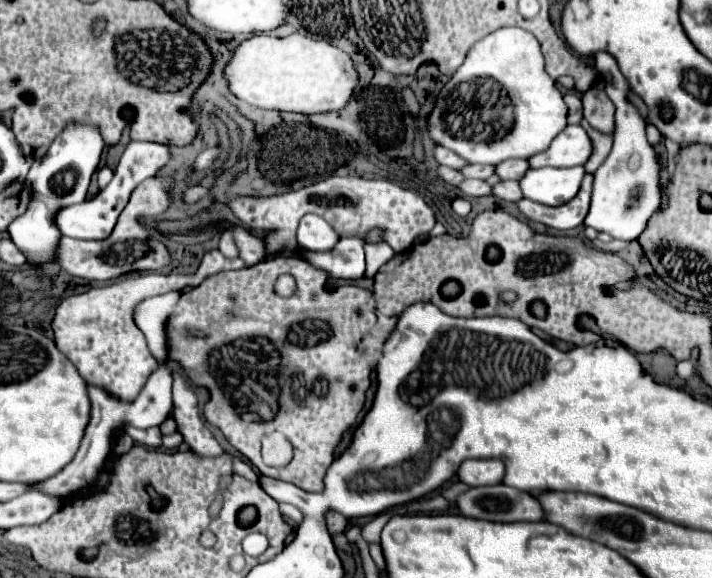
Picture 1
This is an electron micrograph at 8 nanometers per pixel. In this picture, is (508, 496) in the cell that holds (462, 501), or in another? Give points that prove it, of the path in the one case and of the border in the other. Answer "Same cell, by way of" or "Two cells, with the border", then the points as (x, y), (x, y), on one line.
Same cell, by way of (487, 491)

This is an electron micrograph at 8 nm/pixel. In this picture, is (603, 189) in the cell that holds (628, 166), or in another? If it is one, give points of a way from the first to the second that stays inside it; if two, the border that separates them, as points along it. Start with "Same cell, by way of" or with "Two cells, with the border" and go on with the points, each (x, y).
Same cell, by way of (619, 182)

